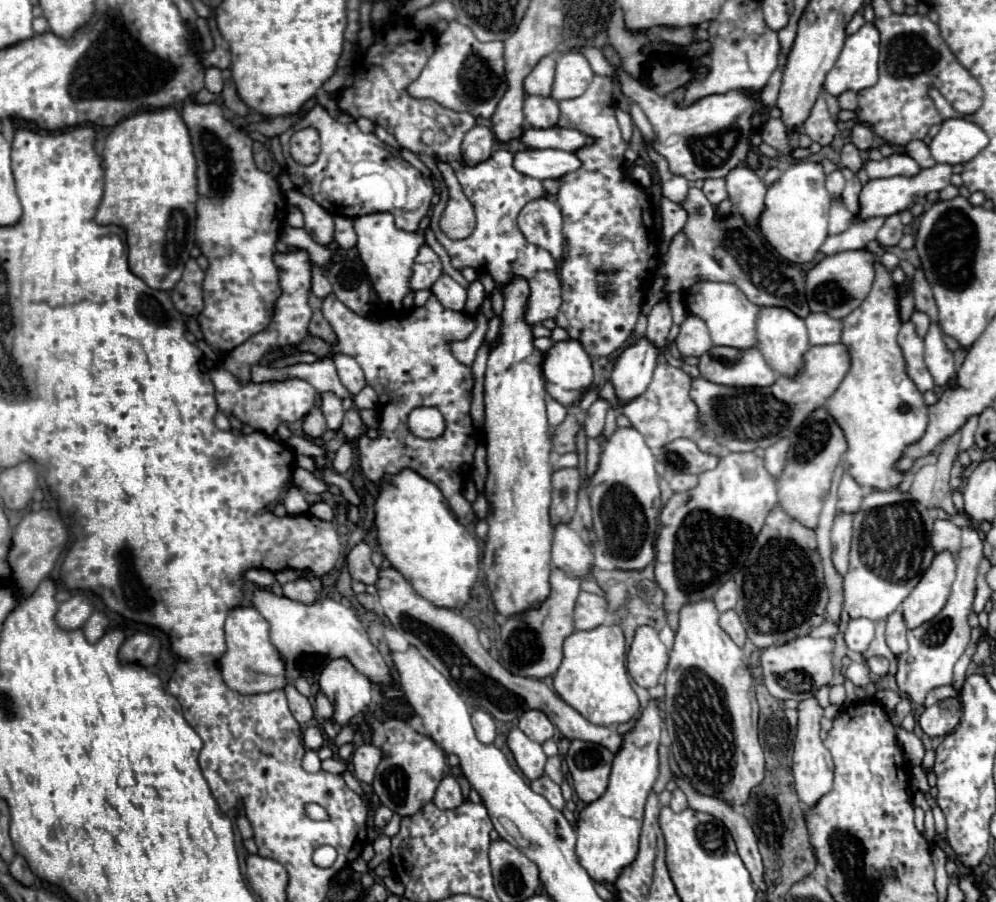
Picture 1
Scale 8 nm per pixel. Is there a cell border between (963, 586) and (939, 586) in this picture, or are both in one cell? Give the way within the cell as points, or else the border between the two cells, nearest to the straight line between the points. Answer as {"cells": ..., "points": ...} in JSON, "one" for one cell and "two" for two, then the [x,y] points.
{"cells":"two","points":[[908,630],[914,630],[921,626],[921,624],[929,622],[945,607],[956,578],[957,560]]}

